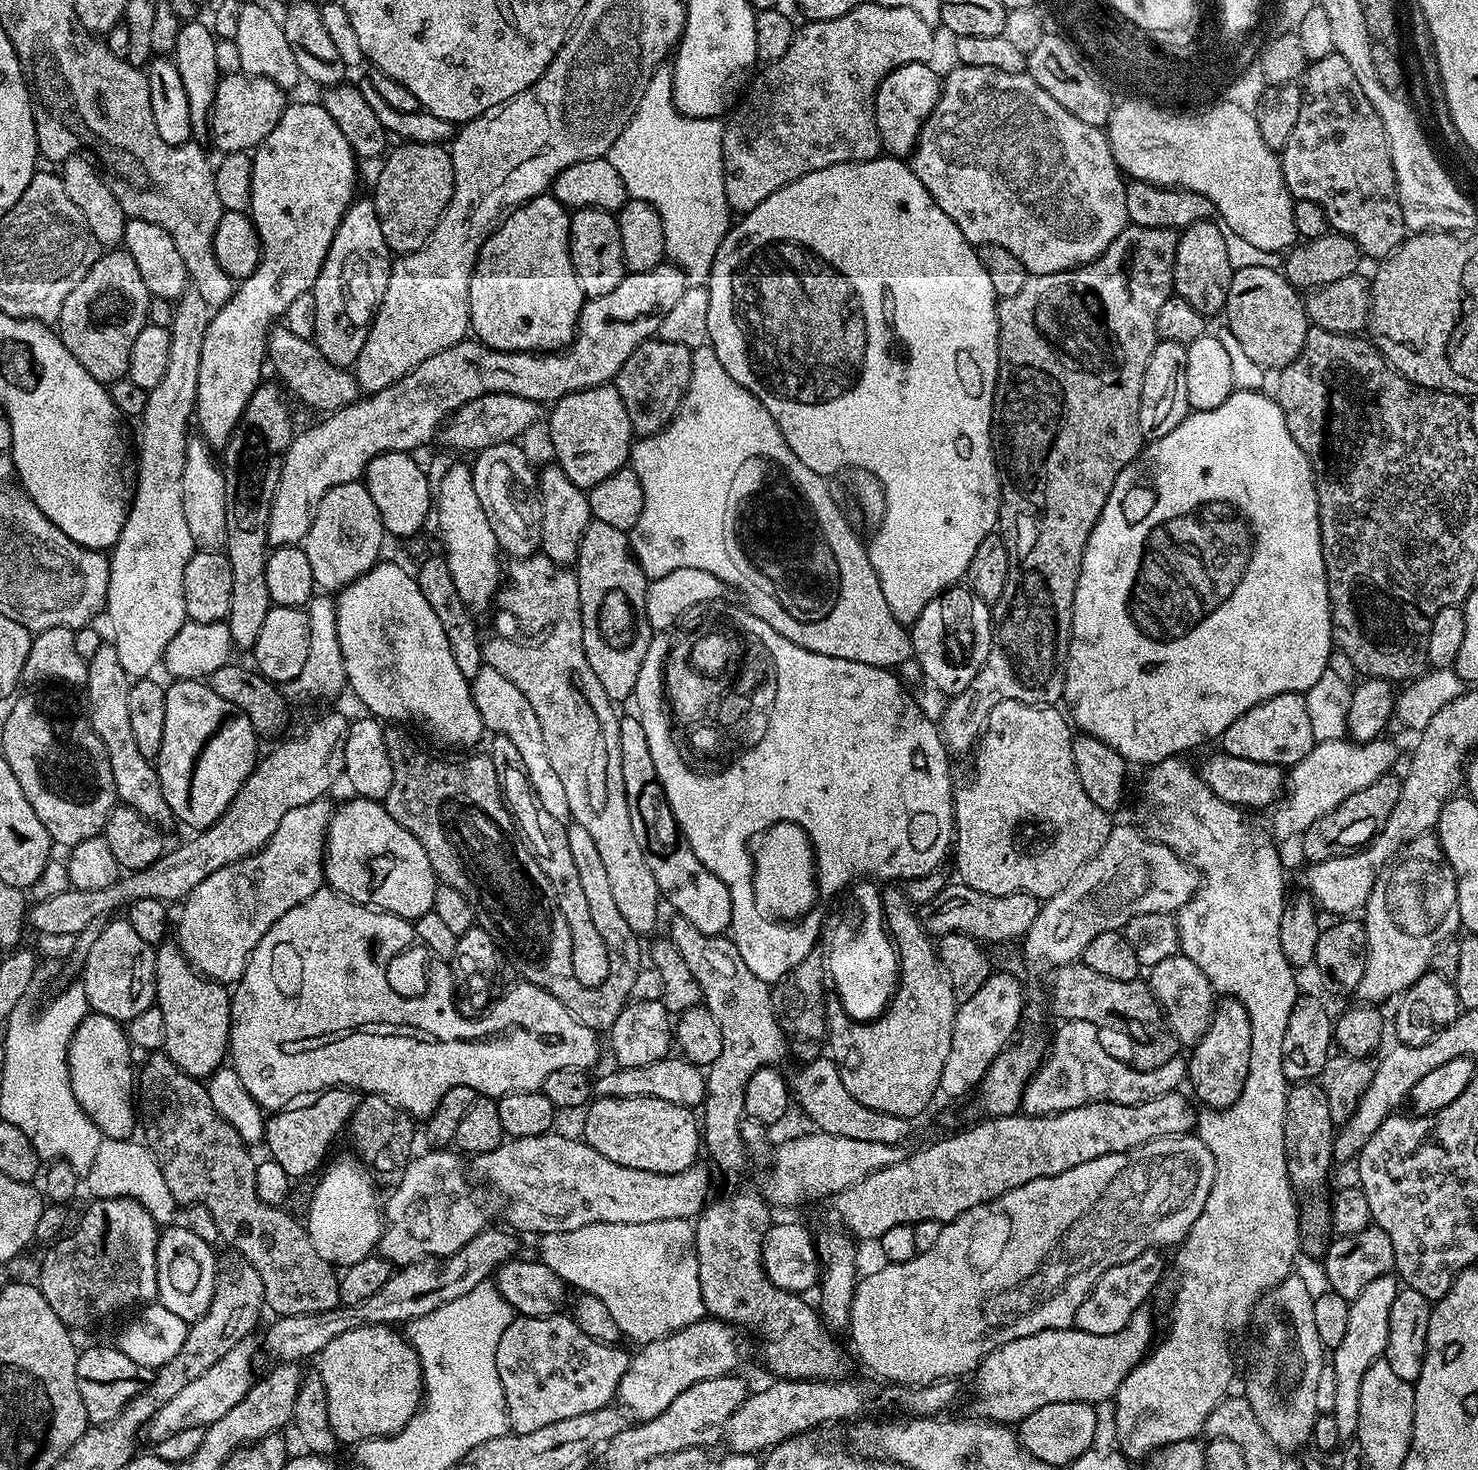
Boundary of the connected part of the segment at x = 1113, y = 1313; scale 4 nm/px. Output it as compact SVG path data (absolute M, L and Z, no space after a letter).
M1153 1250L1138 1254L1138 1258L1130 1258L1130 1262L1114 1266L1098 1278L1092 1292L1078 1306L1075 1327L1086 1334L1109 1336L1118 1334L1130 1322L1135 1312L1141 1311L1148 1300L1148 1295L1156 1288L1160 1275L1164 1272L1164 1260L1159 1251Z

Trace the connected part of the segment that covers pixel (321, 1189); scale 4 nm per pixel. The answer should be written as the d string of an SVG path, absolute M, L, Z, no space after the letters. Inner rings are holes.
M355 1159L352 1160L329 1163L323 1169L319 1177L320 1185L312 1196L312 1205L308 1208L306 1219L308 1237L314 1250L318 1250L318 1254L322 1254L322 1258L326 1258L326 1262L333 1266L362 1262L373 1255L386 1223L382 1215L382 1200L376 1197L377 1185L373 1177Z

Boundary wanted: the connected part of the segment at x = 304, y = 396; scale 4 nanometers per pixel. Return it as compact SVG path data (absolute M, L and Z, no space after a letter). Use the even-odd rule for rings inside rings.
M273 326L268 330L267 359L270 368L281 376L283 387L293 392L308 408L317 408L320 414L336 412L347 404L355 404L358 399L358 385L355 375L349 369L334 366L322 358L322 350L312 340L298 338L283 326Z

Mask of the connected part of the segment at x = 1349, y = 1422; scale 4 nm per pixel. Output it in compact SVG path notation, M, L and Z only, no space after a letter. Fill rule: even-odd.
M1392 1274L1370 1282L1362 1290L1362 1294L1350 1301L1350 1319L1346 1334L1342 1343L1331 1349L1330 1363L1338 1389L1331 1416L1338 1426L1341 1441L1351 1441L1358 1430L1358 1394L1362 1390L1362 1378L1366 1375L1366 1370L1370 1370L1372 1363L1384 1355L1386 1342L1390 1338L1390 1306L1394 1306L1394 1298L1400 1290L1397 1277Z

